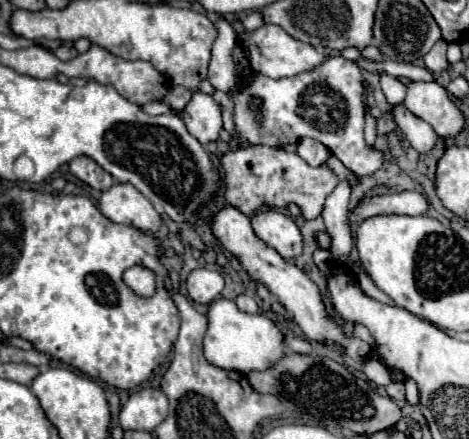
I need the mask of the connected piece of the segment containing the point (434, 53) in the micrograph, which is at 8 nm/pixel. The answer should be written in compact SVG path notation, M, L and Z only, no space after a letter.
M438 41L432 49L430 49L430 53L424 57L424 61L426 61L426 67L430 69L430 71L444 71L446 67L448 67L448 61L446 61L446 47L448 47L448 43L446 41Z

